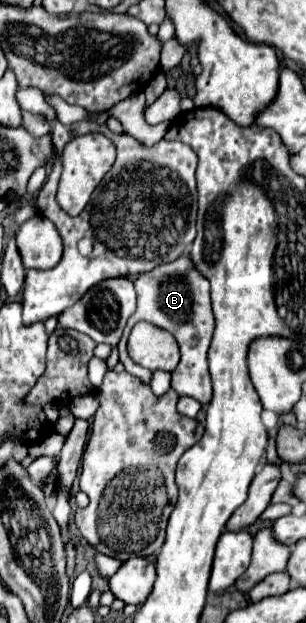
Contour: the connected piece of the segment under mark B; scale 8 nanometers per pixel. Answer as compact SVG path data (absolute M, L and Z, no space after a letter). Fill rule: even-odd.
M186 254L172 264L162 264L150 272L140 274L134 280L134 286L138 292L138 308L132 314L132 318L128 318L128 324L124 328L124 336L118 344L120 362L124 364L126 372L140 378L144 384L150 384L150 380L152 380L152 372L138 366L128 356L128 350L126 350L126 342L128 342L128 334L132 330L132 326L140 320L146 320L146 322L170 332L180 346L182 360L180 360L178 368L172 372L172 390L178 396L190 396L190 398L196 398L200 404L208 404L212 398L212 382L210 382L210 374L208 374L206 350L210 346L212 332L214 332L214 314L212 314L212 306L210 306L208 280L192 266L192 262Z

